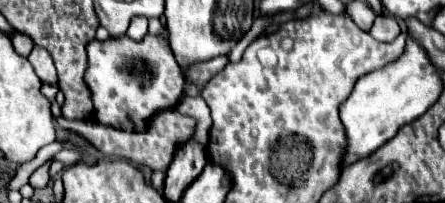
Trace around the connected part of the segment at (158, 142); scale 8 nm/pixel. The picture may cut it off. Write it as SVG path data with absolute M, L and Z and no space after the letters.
M166 109L166 111L160 111L158 115L152 117L150 121L150 127L146 133L128 133L128 131L118 131L118 129L112 129L112 127L104 127L104 125L98 125L96 121L90 121L90 119L84 119L84 121L68 121L64 117L56 117L58 125L62 129L68 129L68 131L74 131L78 133L80 137L84 137L90 145L94 145L100 153L104 155L110 155L110 157L124 157L136 165L144 165L144 167L150 167L152 171L166 171L174 159L174 153L178 149L180 143L188 141L194 137L194 131L196 131L196 119L194 117L188 117L188 115L182 115L178 109Z

